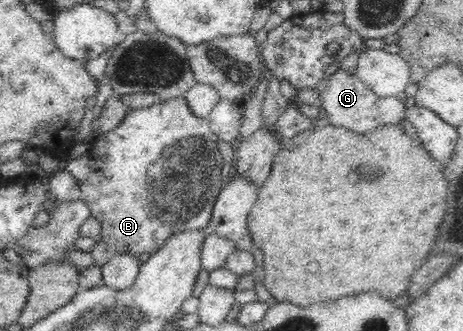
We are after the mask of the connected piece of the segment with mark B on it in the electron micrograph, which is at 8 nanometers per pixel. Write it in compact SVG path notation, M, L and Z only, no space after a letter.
M176 97L160 103L152 104L146 108L132 109L120 121L120 124L110 132L98 134L90 143L88 149L90 174L81 184L81 198L90 207L93 216L101 226L102 240L108 244L114 244L118 254L132 254L138 256L142 252L149 252L153 255L158 249L164 246L166 240L176 236L178 232L186 230L199 230L207 226L211 219L212 209L220 191L233 179L235 168L235 145L224 142L210 128L209 121L197 116L190 110L185 97Z

